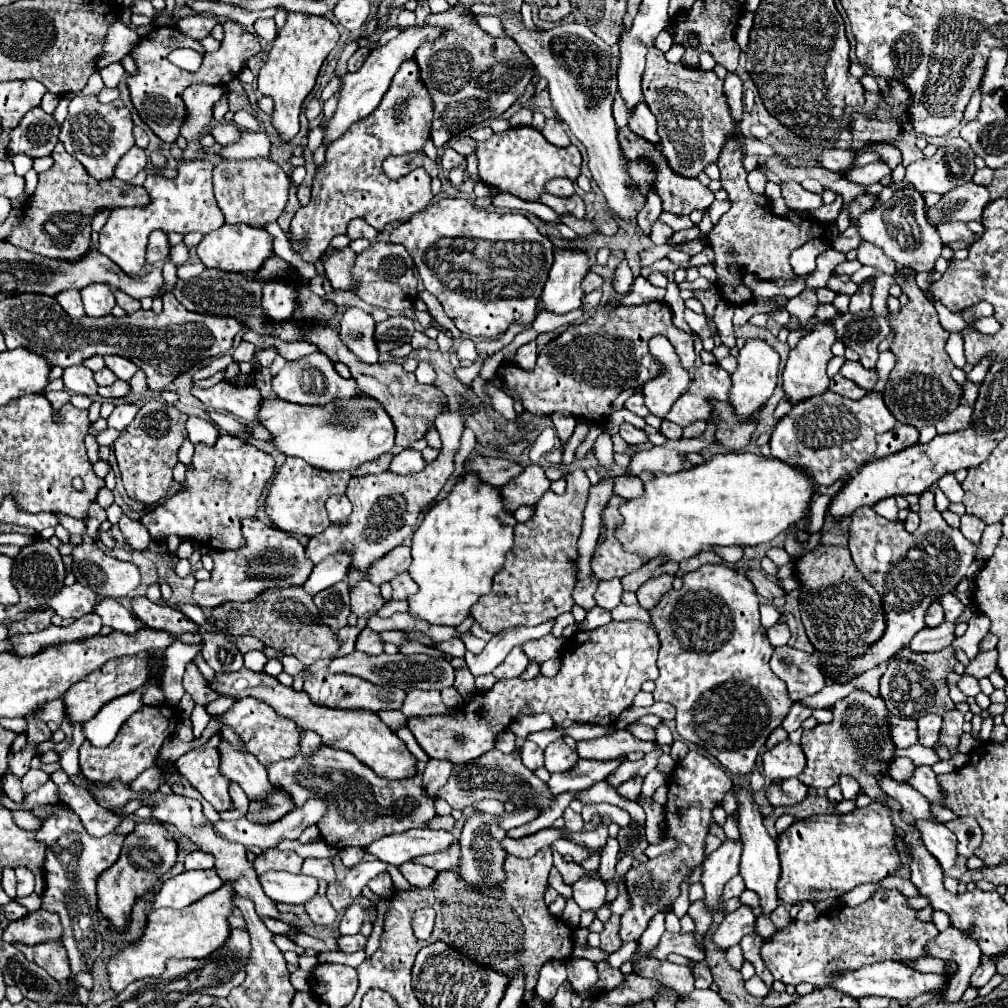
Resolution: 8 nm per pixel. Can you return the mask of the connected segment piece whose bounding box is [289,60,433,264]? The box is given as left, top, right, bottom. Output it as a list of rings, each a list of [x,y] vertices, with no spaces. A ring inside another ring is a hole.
[[[407,60],[395,74],[381,104],[327,148],[325,162],[317,168],[313,178],[311,200],[307,206],[301,206],[291,220],[289,244],[293,252],[305,262],[315,264],[329,248],[331,238],[345,234],[349,220],[363,218],[381,232],[387,224],[407,220],[429,206],[433,200],[429,174],[417,168],[407,176],[389,180],[383,172],[383,160],[387,156],[423,150],[425,140],[431,136],[431,120],[433,104],[429,92],[419,78],[415,60]]]

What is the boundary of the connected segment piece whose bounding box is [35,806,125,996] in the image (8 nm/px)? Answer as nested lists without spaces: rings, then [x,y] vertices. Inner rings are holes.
[[[65,806],[55,808],[53,816],[49,816],[43,826],[35,832],[37,842],[45,844],[45,868],[43,868],[43,876],[45,876],[45,890],[41,894],[41,908],[55,912],[61,920],[63,926],[63,934],[61,934],[61,944],[65,946],[67,954],[69,954],[69,964],[71,964],[71,978],[67,982],[67,992],[69,996],[77,994],[79,984],[75,984],[75,976],[79,972],[89,972],[95,964],[95,960],[99,958],[101,950],[103,950],[103,938],[99,934],[99,920],[97,920],[97,892],[95,892],[95,884],[97,884],[97,876],[105,870],[111,868],[113,862],[117,862],[117,856],[121,852],[123,840],[125,836],[117,836],[117,834],[109,834],[105,838],[93,838],[85,832],[81,820],[67,810]]]

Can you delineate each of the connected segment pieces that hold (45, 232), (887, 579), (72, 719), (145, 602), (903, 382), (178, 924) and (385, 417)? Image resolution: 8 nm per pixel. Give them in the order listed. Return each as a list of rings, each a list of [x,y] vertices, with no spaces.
[[[61,142],[55,146],[51,156],[55,160],[53,168],[39,174],[37,190],[33,192],[33,198],[29,198],[23,210],[23,220],[19,222],[19,226],[13,228],[5,242],[41,256],[49,256],[53,260],[77,262],[79,256],[85,256],[91,248],[91,220],[99,206],[145,206],[149,204],[149,196],[143,186],[131,186],[117,178],[105,182],[95,180],[63,148]]]
[[[931,490],[921,494],[919,504],[921,504],[921,524],[913,534],[909,534],[903,524],[885,520],[885,518],[877,516],[875,512],[865,512],[863,516],[853,512],[849,550],[851,550],[853,562],[859,568],[859,572],[881,596],[883,610],[887,616],[887,630],[885,630],[883,638],[867,650],[865,656],[853,660],[851,666],[845,668],[845,674],[841,668],[839,676],[837,676],[835,668],[825,668],[827,666],[827,664],[823,664],[825,658],[819,652],[813,652],[811,656],[819,658],[827,682],[847,684],[855,676],[863,674],[865,670],[885,662],[899,648],[907,646],[909,640],[921,628],[925,628],[923,616],[925,616],[929,604],[937,598],[953,592],[955,586],[965,578],[965,572],[975,558],[977,546],[971,544],[967,538],[963,538],[959,528],[947,526],[947,522],[941,518],[941,512],[935,508]]]
[[[147,654],[109,660],[97,672],[85,676],[85,680],[73,684],[73,688],[69,688],[69,692],[65,692],[63,702],[65,702],[67,722],[69,724],[75,724],[75,722],[85,724],[87,720],[91,720],[113,698],[119,698],[119,696],[129,694],[129,692],[135,692],[141,686],[145,686],[147,684],[147,676],[149,676],[149,656]]]
[[[147,596],[131,598],[131,608],[135,618],[141,620],[147,628],[163,630],[173,636],[179,636],[181,632],[197,632],[197,626],[191,620],[187,620],[185,614],[171,606],[155,604]]]
[[[901,270],[895,272],[895,282],[901,286],[901,292],[909,296],[909,302],[901,306],[897,314],[889,314],[893,332],[893,344],[889,352],[895,354],[897,362],[885,384],[883,400],[897,422],[915,426],[919,430],[927,424],[935,424],[937,420],[953,412],[961,404],[961,392],[949,374],[953,370],[953,362],[943,350],[949,332],[943,330],[943,326],[939,324],[935,306],[923,296],[915,280],[901,280]]]
[[[229,882],[223,884],[211,896],[203,896],[201,900],[183,910],[173,910],[173,908],[151,910],[147,914],[143,936],[133,944],[125,944],[123,950],[119,950],[109,960],[107,974],[111,990],[115,994],[121,994],[135,980],[161,976],[165,972],[165,962],[169,958],[205,958],[217,948],[221,948],[229,938],[227,916],[233,912],[233,896],[235,890],[233,884]]]
[[[263,398],[259,424],[265,426],[273,440],[271,444],[285,456],[299,456],[307,464],[319,470],[339,472],[339,470],[355,470],[367,460],[381,456],[383,452],[391,450],[395,443],[395,427],[389,420],[389,414],[381,404],[373,402],[371,398],[353,398],[343,408],[345,420],[339,420],[335,406],[303,406],[293,404],[281,398]]]

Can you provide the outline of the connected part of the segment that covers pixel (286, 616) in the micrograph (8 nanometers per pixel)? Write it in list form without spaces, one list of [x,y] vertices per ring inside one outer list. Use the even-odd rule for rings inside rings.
[[[301,586],[291,588],[273,588],[259,594],[253,602],[227,602],[211,612],[213,620],[227,622],[227,632],[233,636],[255,636],[283,654],[295,656],[305,666],[311,666],[313,660],[331,658],[337,652],[339,642],[337,634],[317,622],[317,608],[313,596],[307,594]]]

